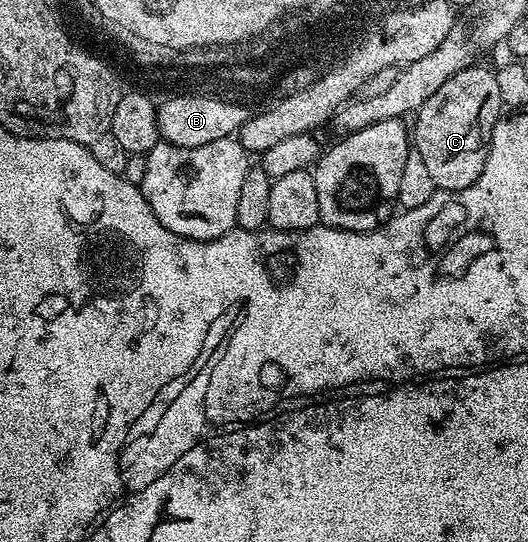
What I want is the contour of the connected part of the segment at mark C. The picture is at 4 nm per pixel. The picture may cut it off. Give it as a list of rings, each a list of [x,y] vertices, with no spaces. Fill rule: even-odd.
[[[483,64],[458,72],[415,111],[414,149],[426,164],[437,190],[470,188],[482,176],[492,133],[502,117],[498,80]]]

